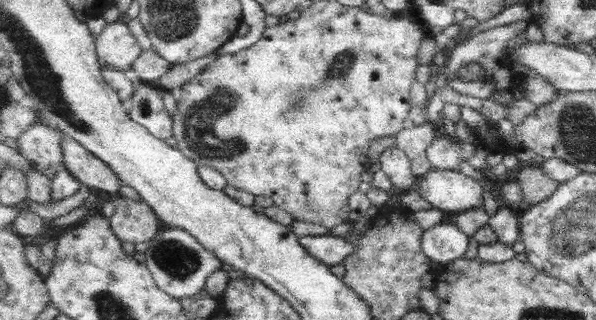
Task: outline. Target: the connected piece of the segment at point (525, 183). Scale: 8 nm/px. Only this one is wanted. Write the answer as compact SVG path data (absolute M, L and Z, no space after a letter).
M523 165L518 173L517 183L523 189L525 202L530 205L541 205L549 199L561 184L545 175L537 165Z

